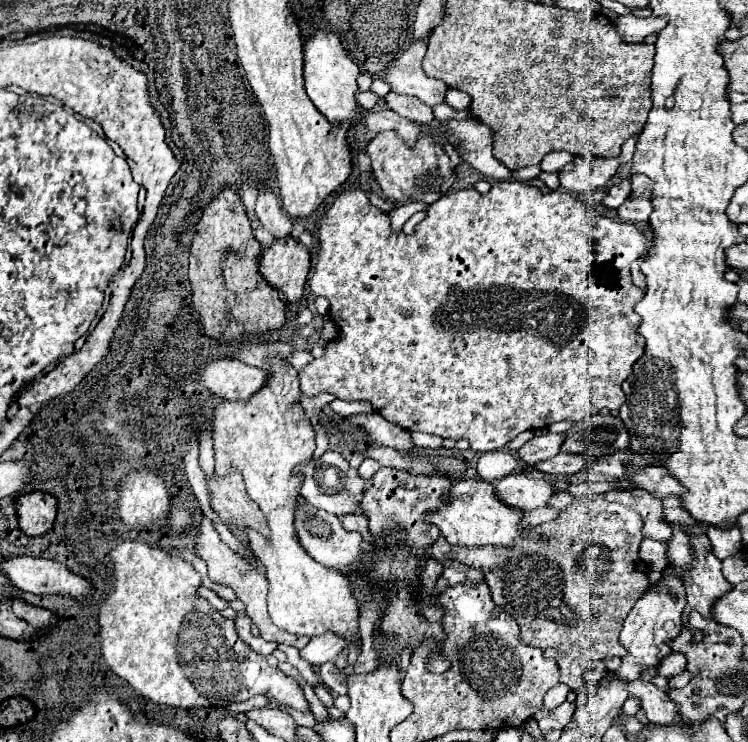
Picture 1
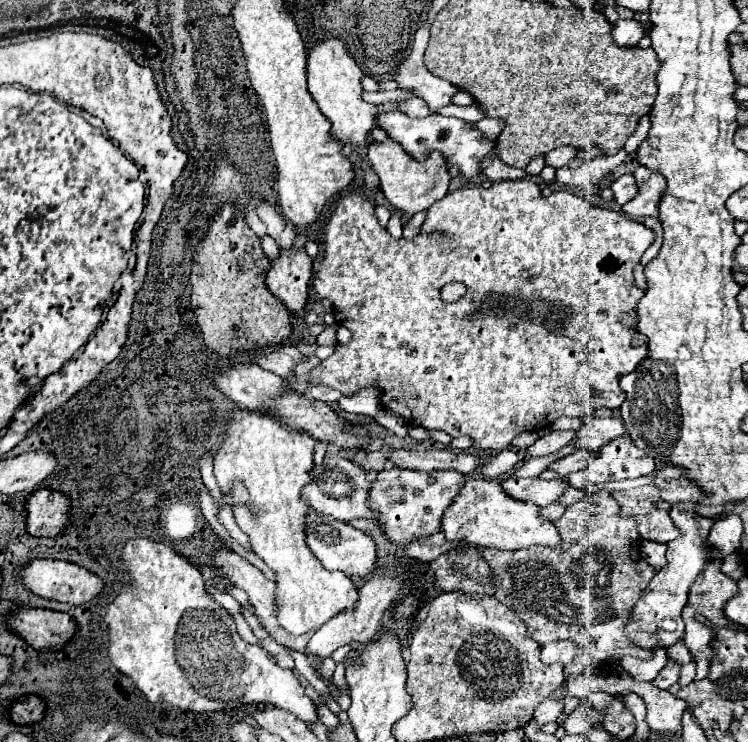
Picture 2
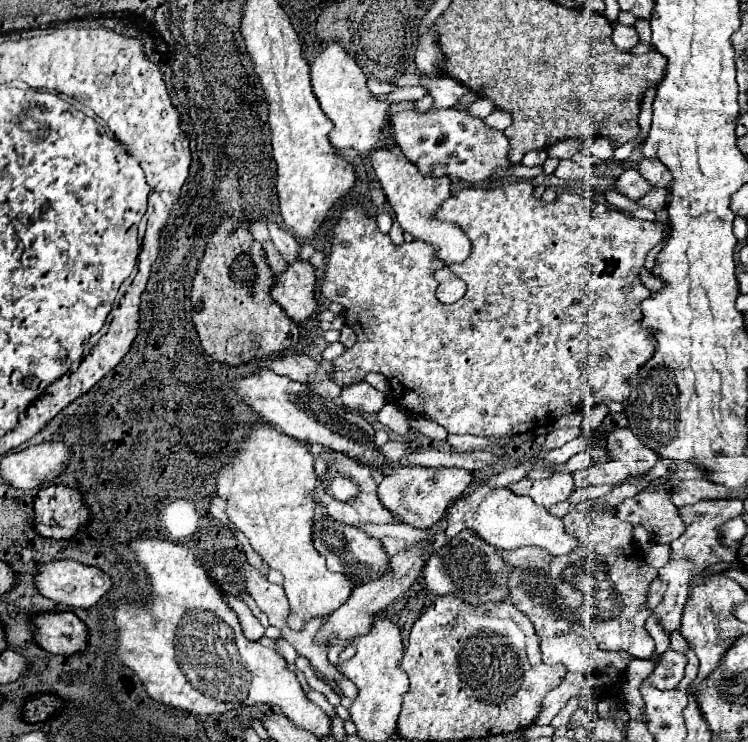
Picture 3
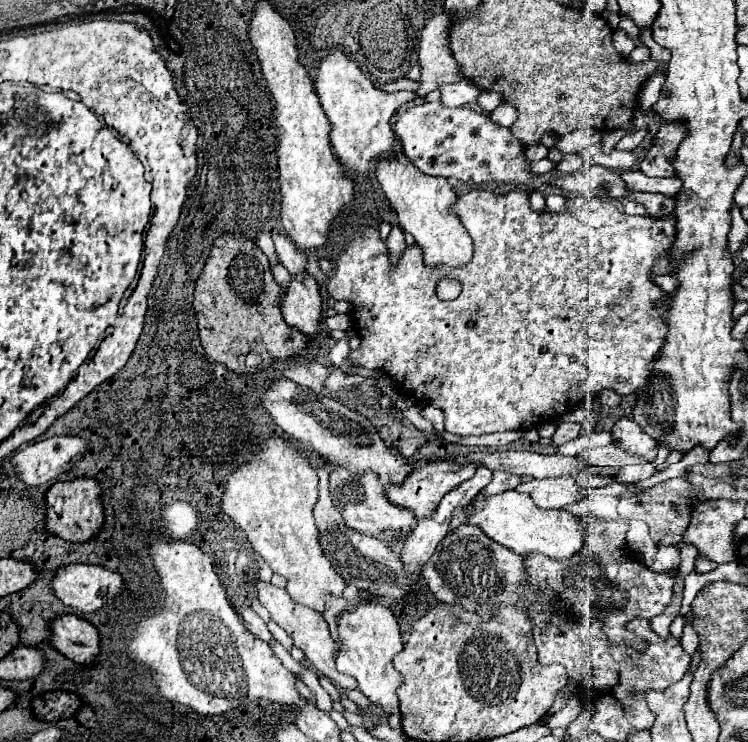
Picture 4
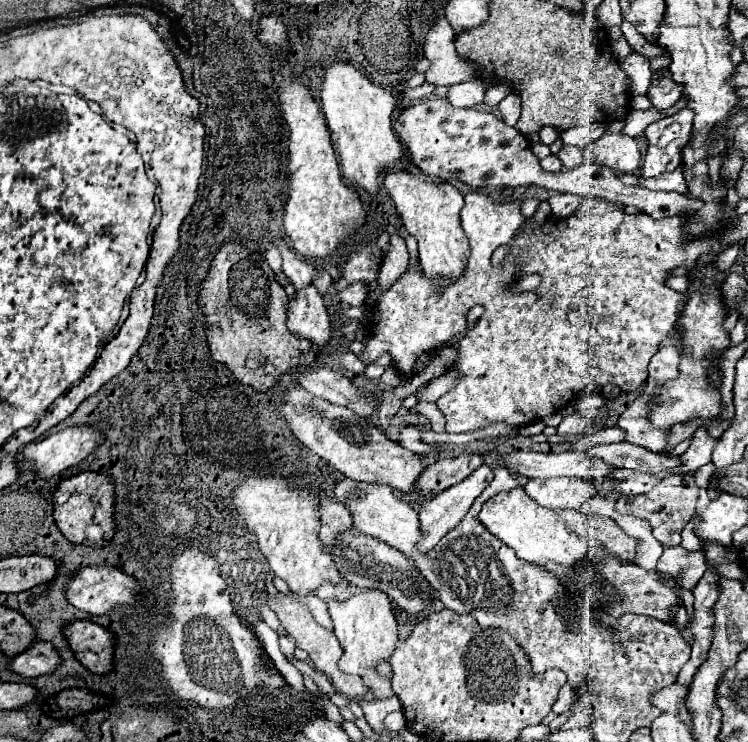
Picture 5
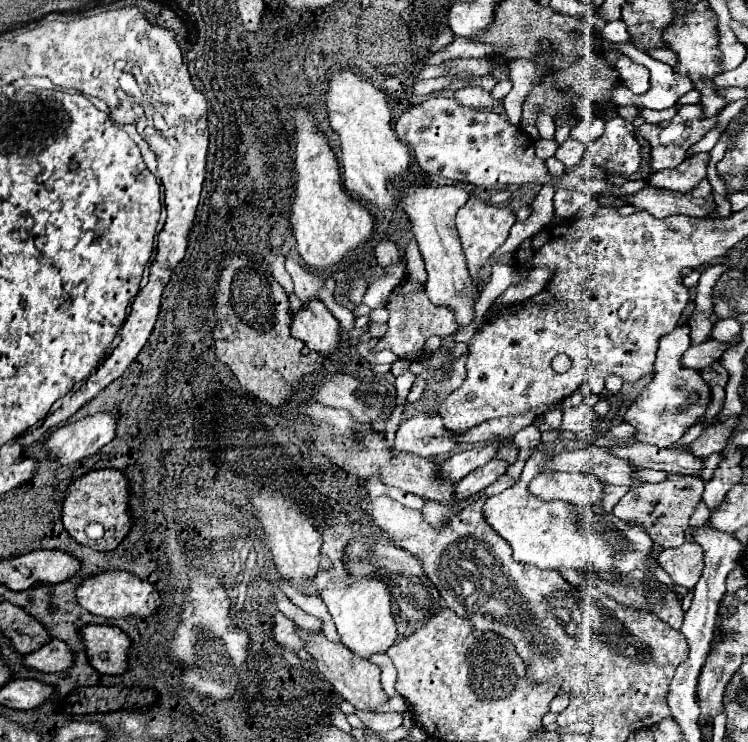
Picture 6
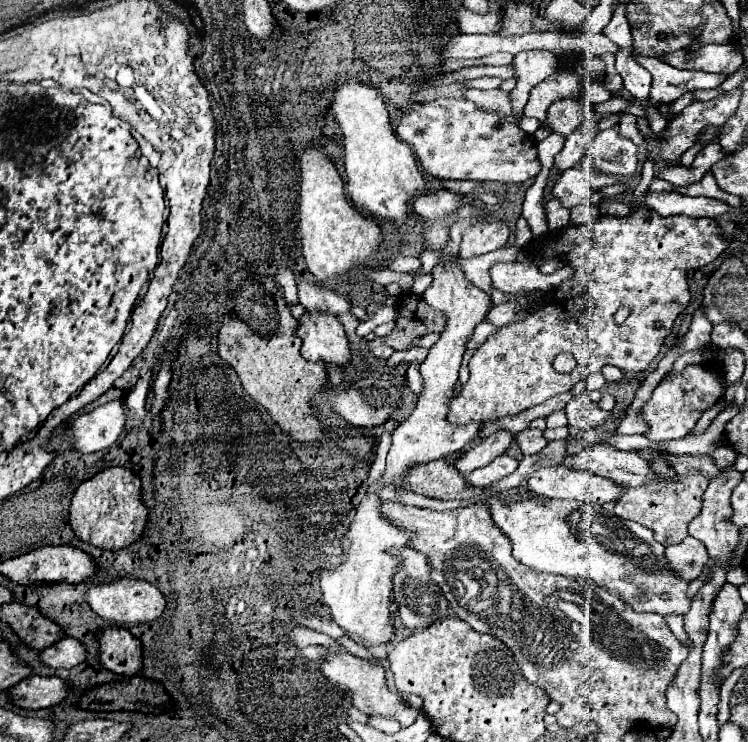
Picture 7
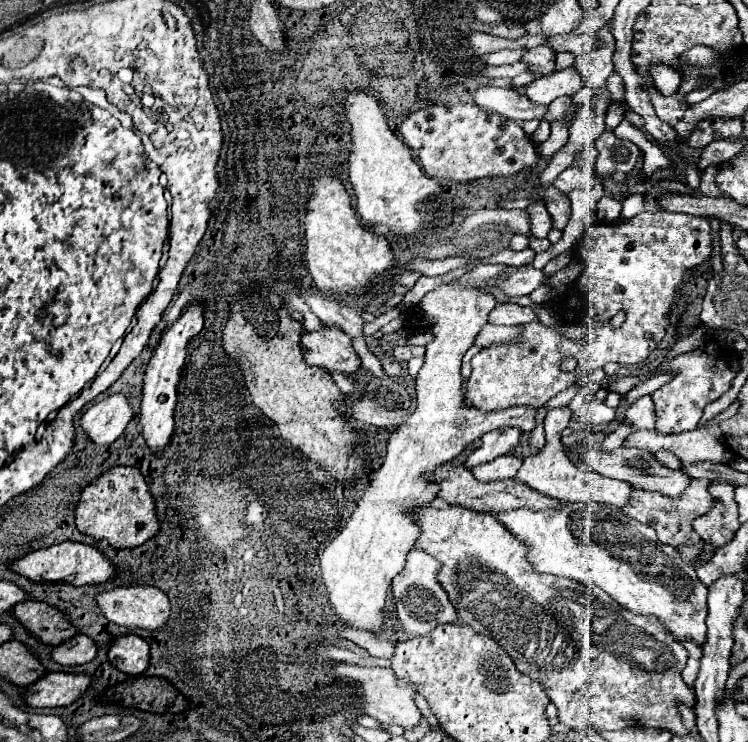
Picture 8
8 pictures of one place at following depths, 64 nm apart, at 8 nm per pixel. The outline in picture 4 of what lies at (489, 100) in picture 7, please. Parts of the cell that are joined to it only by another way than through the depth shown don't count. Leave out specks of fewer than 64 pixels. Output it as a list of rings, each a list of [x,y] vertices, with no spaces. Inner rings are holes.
[[[468,80],[442,84],[438,90],[440,90],[440,102],[444,106],[466,106],[468,102],[476,102],[476,98],[480,96],[480,88],[476,88]]]

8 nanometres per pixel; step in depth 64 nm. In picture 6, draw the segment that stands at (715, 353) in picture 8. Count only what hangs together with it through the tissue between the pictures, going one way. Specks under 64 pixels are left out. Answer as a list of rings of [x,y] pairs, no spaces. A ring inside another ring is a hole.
[[[660,348],[654,360],[654,376],[650,384],[642,390],[638,398],[632,400],[624,414],[624,422],[634,426],[634,438],[638,442],[654,444],[658,448],[672,448],[674,442],[682,438],[682,434],[706,412],[704,402],[696,404],[696,408],[688,408],[684,412],[678,412],[684,402],[688,402],[688,396],[700,396],[700,400],[710,400],[710,388],[702,380],[700,372],[688,370],[688,368],[674,368],[672,374],[672,348]]]

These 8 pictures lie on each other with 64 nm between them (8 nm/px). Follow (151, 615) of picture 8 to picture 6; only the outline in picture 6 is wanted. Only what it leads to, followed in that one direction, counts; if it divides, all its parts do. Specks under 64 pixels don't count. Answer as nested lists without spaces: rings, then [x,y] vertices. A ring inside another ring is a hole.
[[[106,570],[88,576],[84,582],[76,586],[76,600],[90,614],[104,616],[104,618],[122,618],[128,614],[150,616],[160,606],[160,596],[152,584],[142,582],[140,578],[122,570]]]

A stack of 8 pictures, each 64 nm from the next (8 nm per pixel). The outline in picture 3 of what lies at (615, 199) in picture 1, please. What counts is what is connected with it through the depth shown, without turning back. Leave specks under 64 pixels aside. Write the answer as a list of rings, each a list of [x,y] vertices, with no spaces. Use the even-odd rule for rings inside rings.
[[[628,168],[622,176],[618,176],[614,190],[630,200],[638,200],[644,196],[644,192],[648,192],[648,184],[644,184],[644,178],[634,168]]]

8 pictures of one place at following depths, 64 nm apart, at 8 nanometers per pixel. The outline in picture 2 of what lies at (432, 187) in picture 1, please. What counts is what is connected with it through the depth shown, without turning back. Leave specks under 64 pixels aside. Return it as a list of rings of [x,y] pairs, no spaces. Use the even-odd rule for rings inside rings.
[[[386,138],[384,142],[372,142],[368,146],[368,158],[380,178],[380,190],[384,192],[386,200],[404,212],[402,222],[408,222],[408,218],[420,210],[428,210],[434,202],[442,200],[448,192],[450,174],[446,168],[446,160],[440,152],[430,152],[428,158],[420,162],[414,160],[398,142]]]

